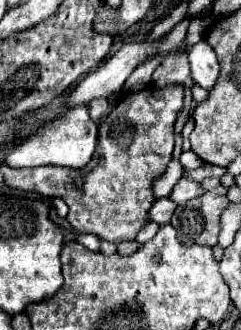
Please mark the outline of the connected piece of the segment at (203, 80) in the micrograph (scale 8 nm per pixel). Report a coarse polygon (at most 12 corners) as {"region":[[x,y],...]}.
{"region":[[205,41],[189,47],[195,83],[213,89],[217,55]]}

